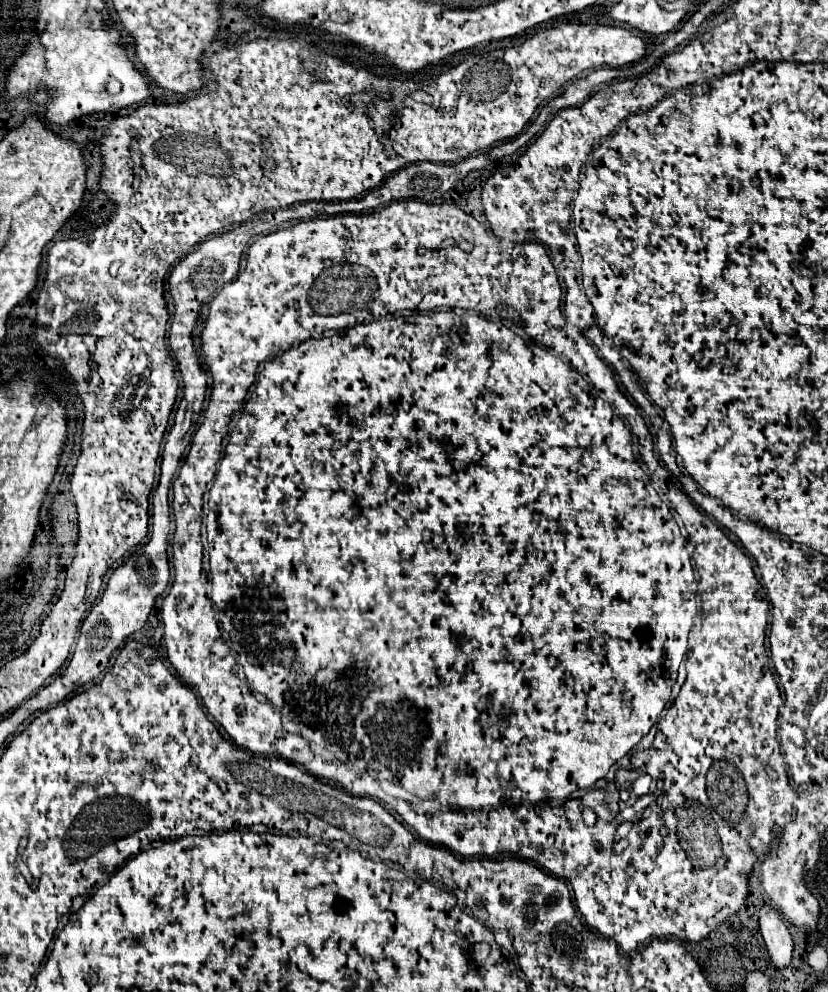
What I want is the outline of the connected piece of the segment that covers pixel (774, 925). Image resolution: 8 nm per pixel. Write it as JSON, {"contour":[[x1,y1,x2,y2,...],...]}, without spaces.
{"contour":[[765,904,759,912,759,930,763,934,767,948,769,948,773,964,777,968,785,968,791,962,793,940,791,940,787,922,783,920,783,916,775,908]]}

